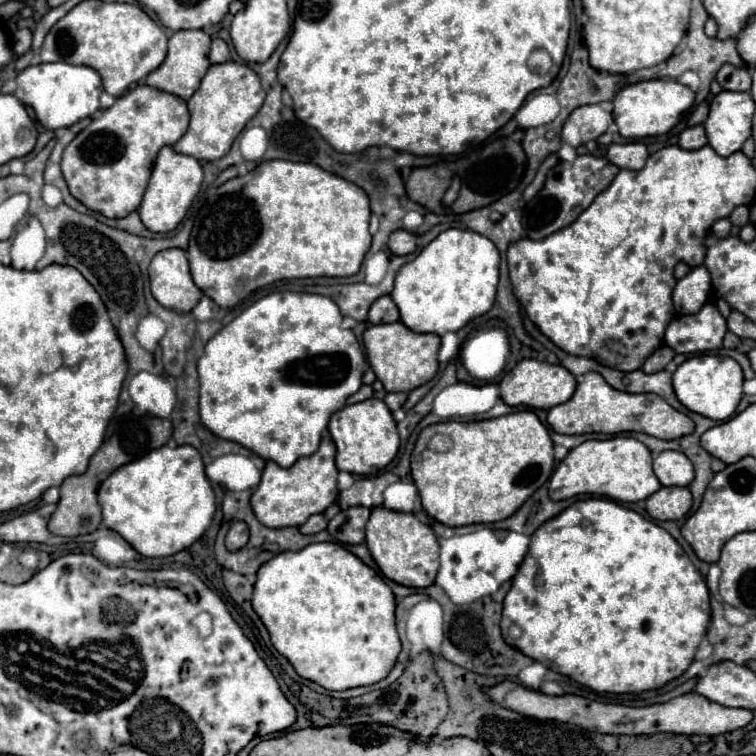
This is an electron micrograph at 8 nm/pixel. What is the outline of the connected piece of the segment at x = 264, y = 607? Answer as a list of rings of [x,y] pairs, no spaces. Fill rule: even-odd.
[[[338,542],[308,544],[300,552],[280,552],[258,570],[252,596],[254,612],[270,632],[274,648],[290,660],[294,670],[326,690],[348,690],[376,684],[388,676],[398,654],[400,638],[396,632],[396,600],[382,576],[366,566],[358,556]]]

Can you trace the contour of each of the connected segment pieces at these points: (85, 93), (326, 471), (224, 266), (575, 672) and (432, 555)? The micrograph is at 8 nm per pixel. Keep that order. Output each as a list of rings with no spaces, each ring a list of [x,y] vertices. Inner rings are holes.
[[[52,62],[52,64],[36,64],[28,66],[16,76],[16,92],[14,96],[32,106],[36,112],[38,122],[46,130],[68,128],[74,122],[92,116],[100,108],[100,94],[102,94],[102,80],[96,70],[88,66],[72,66],[66,62]]]
[[[324,434],[320,448],[314,454],[300,458],[290,468],[282,468],[276,462],[268,460],[262,472],[262,482],[258,484],[258,488],[250,498],[256,518],[268,528],[284,528],[284,526],[302,526],[312,514],[324,512],[338,498],[336,488],[338,468],[334,464],[334,456],[336,446],[332,438]]]
[[[266,160],[246,176],[236,176],[216,188],[216,194],[200,210],[192,228],[190,248],[186,250],[192,278],[220,308],[232,308],[250,292],[278,280],[354,276],[372,244],[368,232],[370,214],[370,198],[354,182],[330,174],[312,162]]]
[[[586,498],[578,500],[572,506],[568,506],[558,516],[544,522],[532,536],[530,536],[530,548],[526,558],[522,560],[512,586],[504,598],[504,612],[502,612],[502,636],[512,648],[520,648],[522,654],[530,656],[532,660],[542,662],[546,668],[564,674],[572,680],[576,680],[582,686],[588,686],[596,692],[614,692],[614,694],[626,694],[626,692],[644,692],[652,688],[660,688],[668,684],[670,680],[678,678],[694,660],[694,652],[702,638],[706,636],[710,622],[710,598],[708,598],[708,586],[702,574],[696,570],[692,560],[686,556],[682,546],[660,526],[656,526],[652,520],[646,520],[634,510],[628,510],[612,500],[606,498]],[[516,626],[520,626],[522,636],[516,640]]]
[[[384,506],[374,508],[366,524],[366,544],[378,568],[388,580],[410,588],[428,588],[430,584],[434,584],[440,552],[438,538],[434,536],[430,526],[422,524],[414,514],[392,512]]]

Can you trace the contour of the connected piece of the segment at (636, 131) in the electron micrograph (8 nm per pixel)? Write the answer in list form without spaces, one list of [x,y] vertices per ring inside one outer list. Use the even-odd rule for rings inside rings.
[[[648,80],[624,86],[612,104],[614,122],[618,124],[618,130],[624,138],[660,136],[670,132],[678,124],[680,116],[694,106],[694,92],[676,80]]]

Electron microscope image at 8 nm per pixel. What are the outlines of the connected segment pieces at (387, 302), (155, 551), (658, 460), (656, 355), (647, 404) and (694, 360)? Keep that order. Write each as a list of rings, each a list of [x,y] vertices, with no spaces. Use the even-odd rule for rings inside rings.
[[[382,296],[378,298],[368,312],[368,322],[370,324],[386,324],[386,322],[398,322],[400,314],[398,308],[394,304],[394,300],[390,296]]]
[[[162,446],[140,460],[120,466],[98,492],[102,522],[116,530],[142,556],[172,556],[192,546],[210,526],[216,498],[204,474],[204,462],[194,446]]]
[[[664,450],[654,456],[654,474],[662,486],[688,486],[694,480],[694,468],[680,450]]]
[[[660,346],[656,352],[652,352],[650,356],[648,356],[648,360],[644,362],[644,366],[642,366],[642,370],[644,372],[660,372],[660,370],[664,370],[666,368],[666,364],[674,358],[674,350],[670,348],[670,346]]]
[[[588,372],[580,378],[574,396],[548,410],[548,424],[560,434],[618,434],[618,432],[644,432],[660,440],[676,440],[694,432],[694,422],[674,410],[664,398],[656,394],[630,394],[612,388],[598,372]]]
[[[700,354],[692,356],[678,366],[674,372],[674,388],[678,400],[692,412],[708,416],[712,420],[726,420],[736,412],[736,406],[742,398],[742,368],[730,356],[714,356],[714,354]]]

